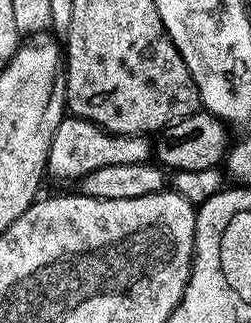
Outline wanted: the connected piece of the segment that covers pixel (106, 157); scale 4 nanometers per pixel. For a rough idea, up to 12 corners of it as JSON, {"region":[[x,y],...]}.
{"region":[[65,115],[47,169],[77,179],[107,164],[149,161],[144,136]]}

